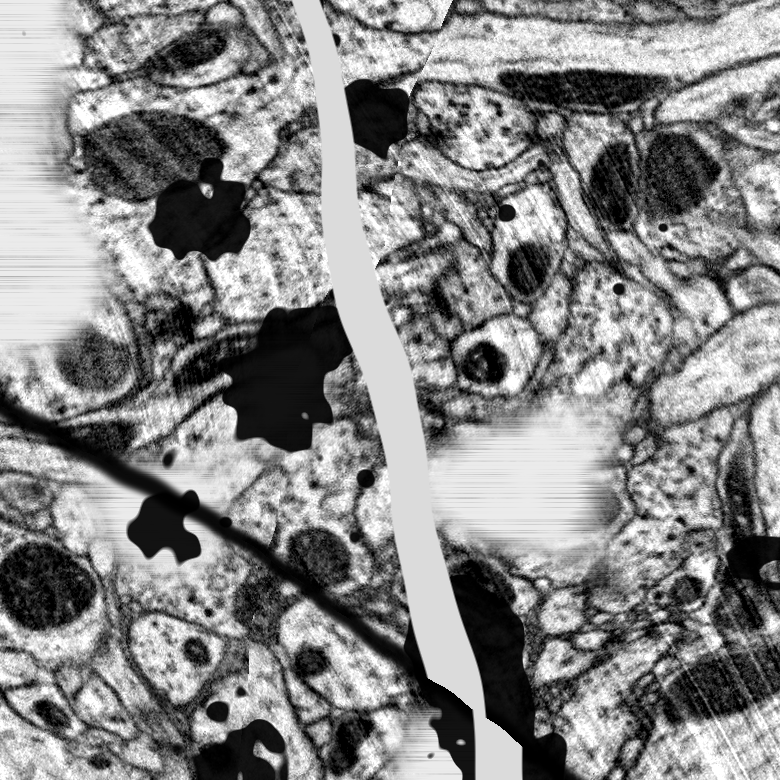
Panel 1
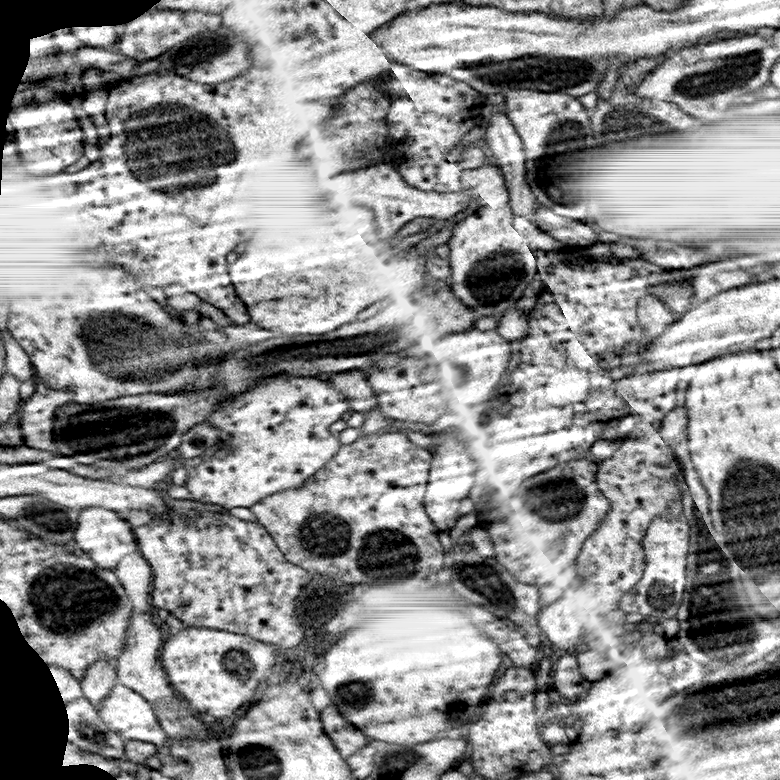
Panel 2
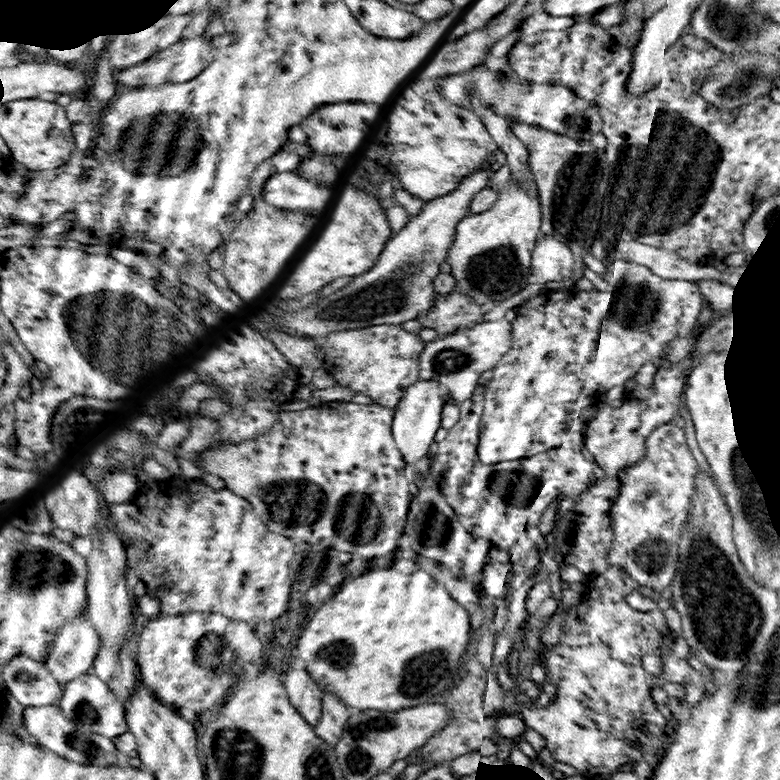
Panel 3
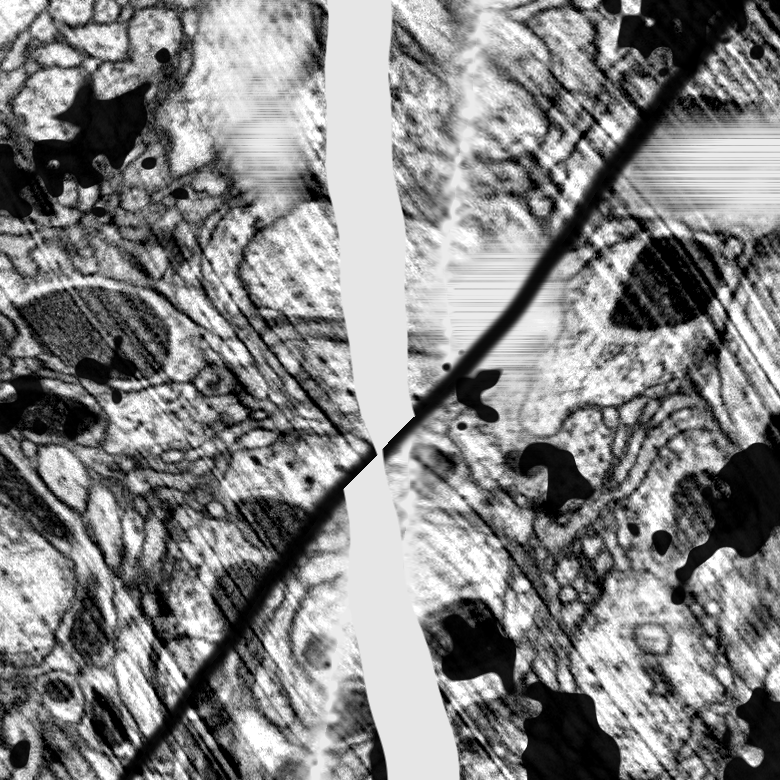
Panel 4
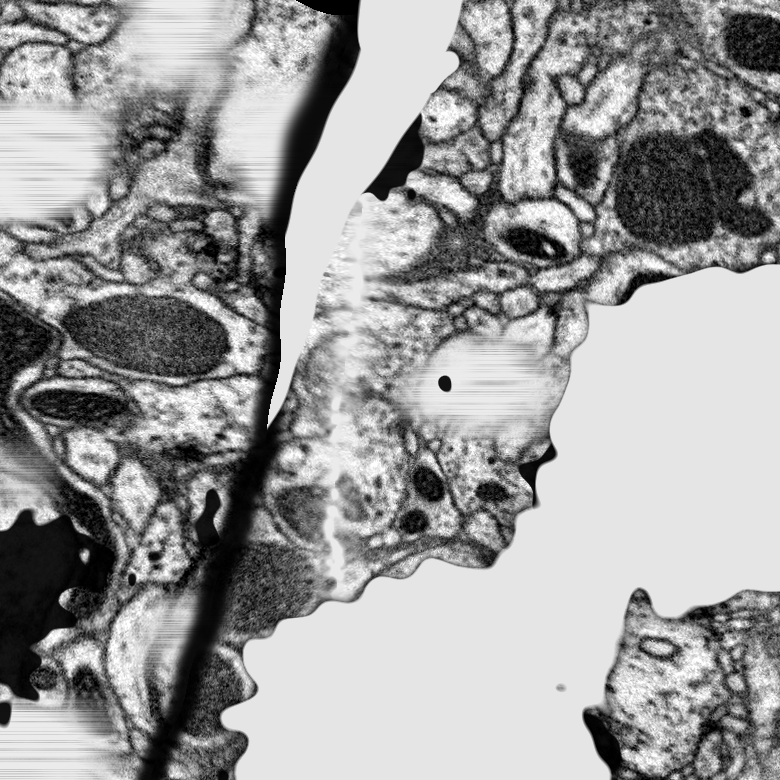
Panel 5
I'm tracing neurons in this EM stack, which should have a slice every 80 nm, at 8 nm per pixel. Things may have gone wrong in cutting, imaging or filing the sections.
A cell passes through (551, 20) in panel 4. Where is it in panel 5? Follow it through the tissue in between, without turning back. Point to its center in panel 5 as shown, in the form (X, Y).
(488, 21)

